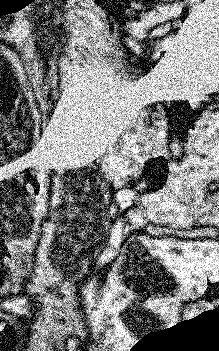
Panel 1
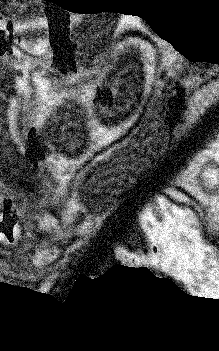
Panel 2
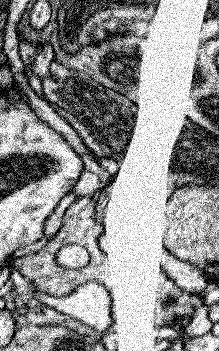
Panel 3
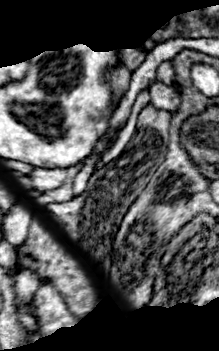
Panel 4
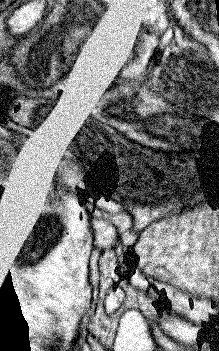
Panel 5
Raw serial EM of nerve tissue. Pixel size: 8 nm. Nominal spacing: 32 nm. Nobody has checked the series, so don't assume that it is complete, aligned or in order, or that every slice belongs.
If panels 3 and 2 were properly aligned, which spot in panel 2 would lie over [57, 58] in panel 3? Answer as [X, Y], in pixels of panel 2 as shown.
[59, 211]

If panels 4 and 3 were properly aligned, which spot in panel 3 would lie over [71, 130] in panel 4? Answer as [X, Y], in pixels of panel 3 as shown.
[36, 154]

